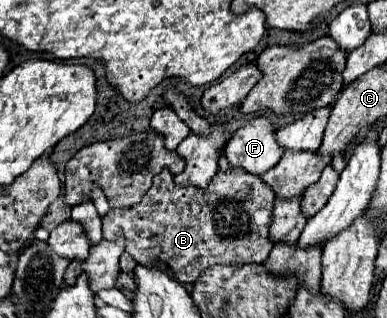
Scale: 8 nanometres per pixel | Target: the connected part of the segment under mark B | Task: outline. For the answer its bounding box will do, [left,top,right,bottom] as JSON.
[103,168,273,284]

